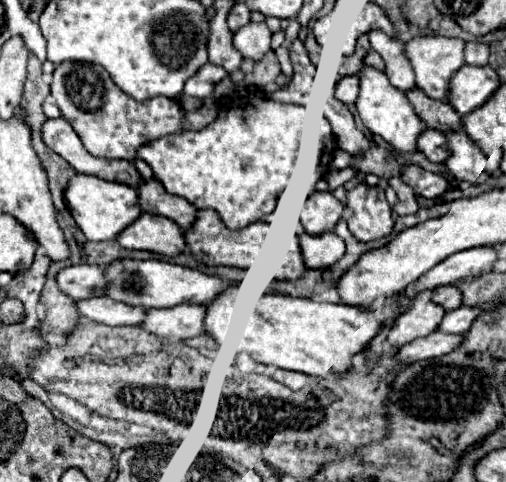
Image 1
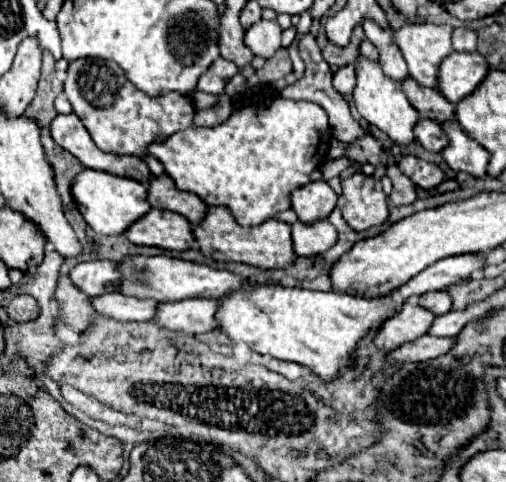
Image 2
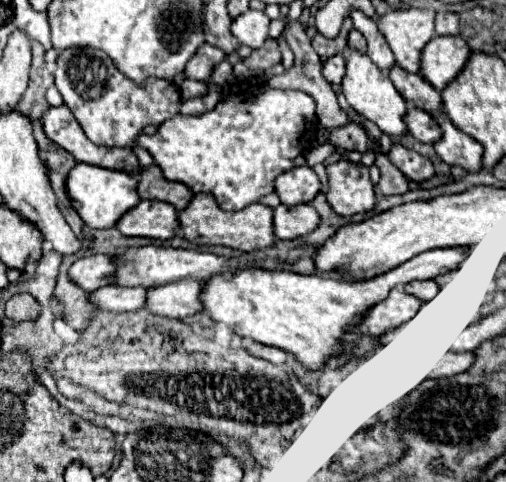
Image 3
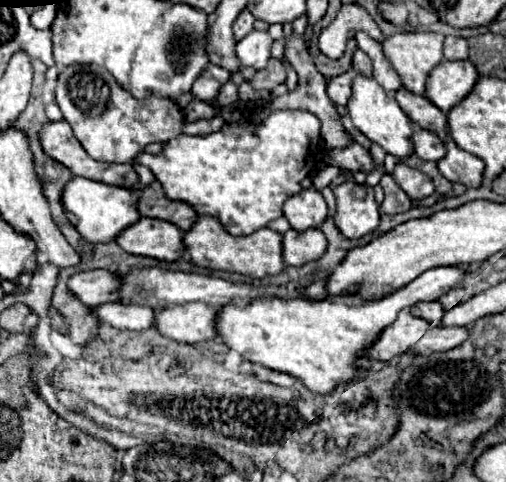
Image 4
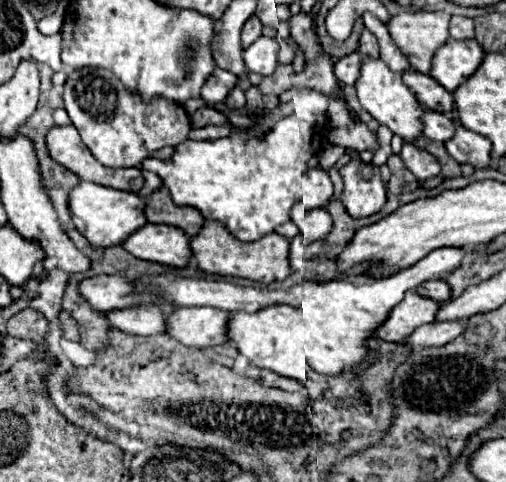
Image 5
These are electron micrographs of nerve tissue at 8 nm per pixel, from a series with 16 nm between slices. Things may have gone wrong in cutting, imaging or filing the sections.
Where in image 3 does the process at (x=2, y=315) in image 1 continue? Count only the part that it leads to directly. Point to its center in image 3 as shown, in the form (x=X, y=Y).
(x=22, y=303)

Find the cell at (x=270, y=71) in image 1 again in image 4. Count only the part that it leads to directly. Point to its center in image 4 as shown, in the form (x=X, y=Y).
(x=268, y=79)

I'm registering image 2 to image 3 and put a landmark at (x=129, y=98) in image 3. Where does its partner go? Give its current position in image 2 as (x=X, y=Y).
(x=140, y=108)

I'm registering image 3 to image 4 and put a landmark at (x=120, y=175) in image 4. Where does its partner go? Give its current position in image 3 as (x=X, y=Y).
(x=119, y=159)

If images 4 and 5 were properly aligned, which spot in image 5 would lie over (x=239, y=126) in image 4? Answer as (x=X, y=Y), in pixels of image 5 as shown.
(x=247, y=131)

